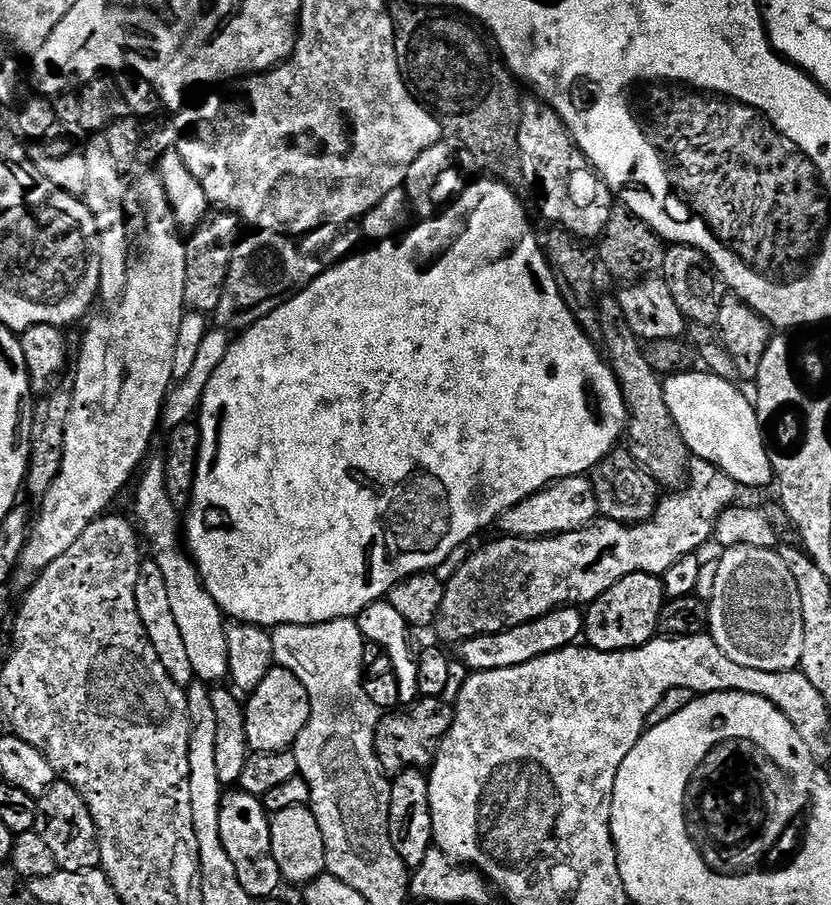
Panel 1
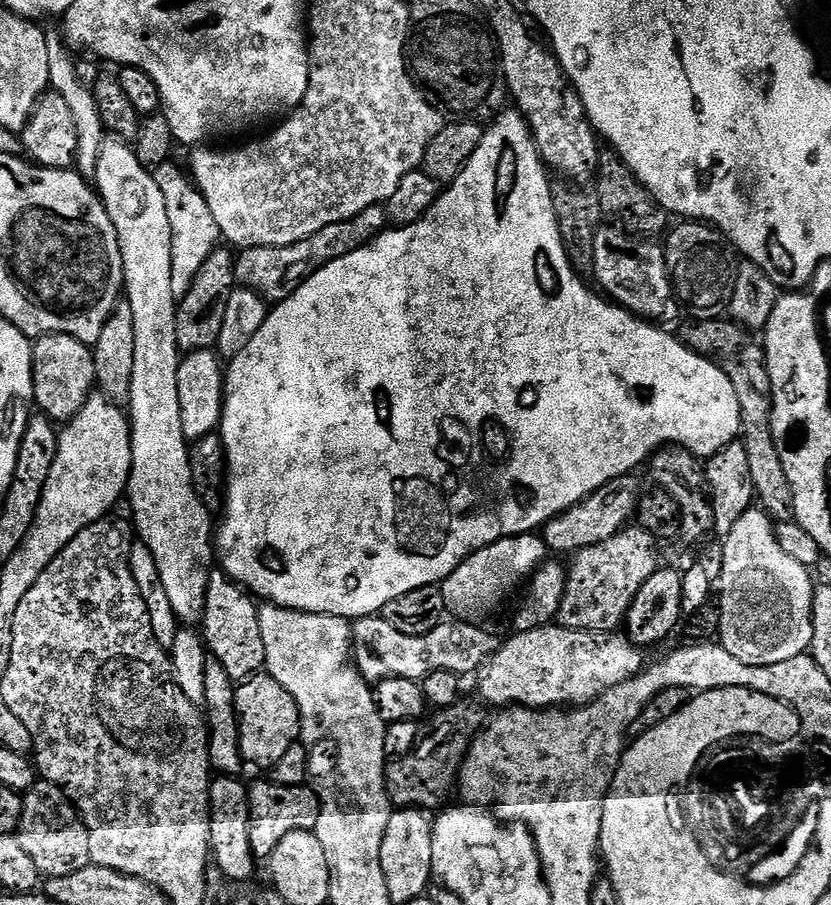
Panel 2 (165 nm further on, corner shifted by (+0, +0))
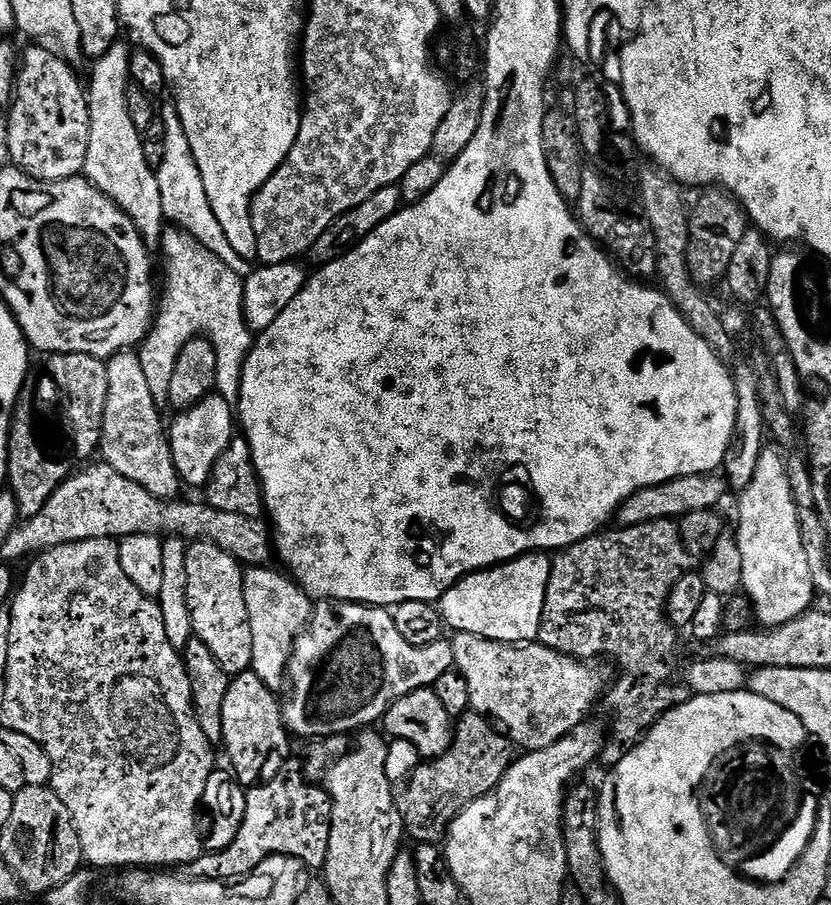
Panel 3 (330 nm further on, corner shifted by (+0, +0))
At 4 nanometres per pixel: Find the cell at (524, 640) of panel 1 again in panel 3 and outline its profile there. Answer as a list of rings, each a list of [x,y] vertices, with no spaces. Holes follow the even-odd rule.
[[[321,600],[313,607],[312,616],[308,619],[308,625],[296,637],[292,647],[290,662],[288,663],[288,675],[286,677],[286,693],[288,692],[288,697],[283,697],[282,700],[284,724],[293,737],[305,736],[305,741],[308,742],[317,738],[356,734],[369,726],[375,725],[372,724],[375,720],[376,723],[383,721],[385,714],[388,712],[388,707],[398,698],[402,698],[419,688],[432,688],[438,682],[438,678],[442,678],[442,674],[453,671],[453,668],[454,650],[447,639],[441,638],[438,642],[434,642],[430,646],[422,646],[421,648],[410,646],[410,642],[406,642],[406,638],[402,638],[402,634],[398,634],[398,626],[394,626],[394,618],[387,607],[373,606],[371,604],[350,604],[347,600]]]

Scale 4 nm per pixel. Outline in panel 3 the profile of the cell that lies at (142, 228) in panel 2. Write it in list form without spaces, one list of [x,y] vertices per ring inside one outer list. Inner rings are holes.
[[[117,42],[108,53],[95,61],[92,81],[87,81],[88,109],[90,110],[90,142],[86,150],[83,175],[100,192],[104,192],[134,222],[144,243],[159,245],[166,231],[162,210],[162,194],[158,191],[158,178],[142,154],[142,135],[130,118],[126,94],[130,87],[130,58],[133,49]]]

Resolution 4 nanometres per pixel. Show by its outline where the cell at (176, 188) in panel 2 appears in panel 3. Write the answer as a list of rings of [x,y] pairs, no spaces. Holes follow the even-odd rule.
[[[175,226],[169,227],[162,237],[162,249],[164,248],[164,284],[162,280],[162,295],[158,300],[158,311],[154,317],[152,330],[139,345],[142,370],[146,373],[146,382],[150,382],[150,394],[154,394],[154,402],[161,410],[169,407],[168,391],[170,390],[170,378],[174,374],[174,362],[186,346],[195,336],[203,334],[214,346],[218,354],[218,378],[216,379],[216,392],[233,402],[240,399],[240,387],[242,386],[242,370],[246,358],[250,354],[254,343],[254,333],[244,317],[242,298],[244,297],[244,277],[234,274],[218,254],[210,254],[198,238],[194,238],[189,232]]]

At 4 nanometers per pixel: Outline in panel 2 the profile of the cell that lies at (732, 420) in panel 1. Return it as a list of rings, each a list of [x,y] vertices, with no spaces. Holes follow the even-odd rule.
[[[518,110],[501,112],[487,125],[478,150],[474,150],[474,154],[466,162],[458,178],[437,195],[436,204],[421,220],[413,224],[389,227],[366,246],[319,268],[314,275],[306,278],[306,282],[302,282],[302,286],[298,286],[298,290],[294,290],[294,294],[290,294],[290,298],[279,301],[269,311],[266,322],[262,322],[258,334],[254,334],[253,340],[242,349],[242,354],[227,361],[224,373],[224,409],[220,415],[218,429],[218,435],[224,441],[224,455],[228,457],[226,495],[222,501],[224,525],[221,528],[219,525],[218,528],[218,560],[219,563],[220,560],[224,563],[221,564],[222,571],[231,580],[247,589],[253,597],[276,604],[280,608],[292,608],[296,612],[313,612],[345,618],[374,616],[383,613],[386,602],[394,602],[394,598],[402,598],[402,594],[410,594],[410,590],[439,585],[466,557],[482,550],[488,544],[498,542],[507,536],[521,536],[527,532],[535,533],[543,529],[548,521],[565,512],[567,508],[572,508],[578,502],[582,502],[590,494],[594,494],[594,490],[598,490],[606,482],[635,473],[639,464],[647,465],[652,455],[659,452],[662,446],[689,448],[695,456],[711,458],[739,437],[738,394],[734,394],[734,386],[719,363],[713,362],[707,356],[699,356],[698,353],[690,351],[679,335],[672,333],[671,336],[670,333],[660,329],[663,327],[641,320],[633,312],[627,312],[611,299],[603,295],[595,296],[580,281],[583,280],[581,273],[577,272],[568,260],[562,234],[558,230],[552,201],[553,185],[548,184],[547,175],[549,176],[546,165],[540,159],[540,152],[532,140],[532,132],[524,120],[524,115]]]

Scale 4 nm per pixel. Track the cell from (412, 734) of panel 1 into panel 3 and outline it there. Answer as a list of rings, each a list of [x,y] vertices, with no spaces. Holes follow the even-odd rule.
[[[471,710],[455,721],[452,744],[446,754],[435,756],[433,760],[424,760],[404,780],[395,785],[394,795],[398,814],[404,823],[404,831],[409,841],[416,844],[440,844],[447,841],[448,827],[454,818],[468,804],[472,804],[483,796],[492,796],[496,787],[502,782],[506,770],[514,759],[514,745],[507,735],[486,716],[480,716]]]

